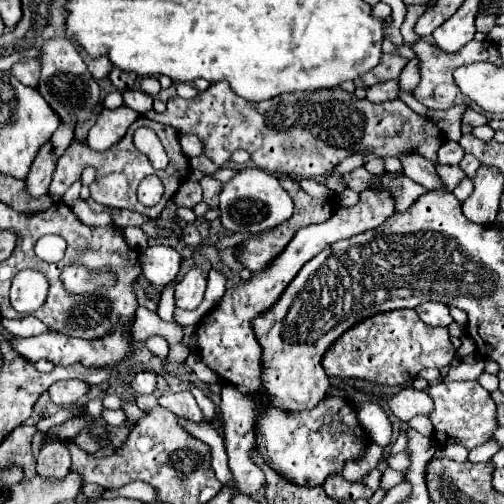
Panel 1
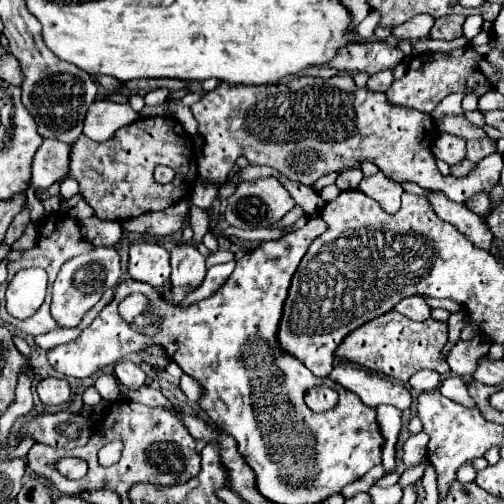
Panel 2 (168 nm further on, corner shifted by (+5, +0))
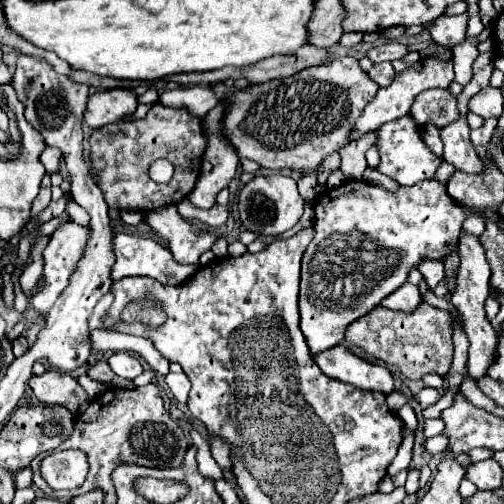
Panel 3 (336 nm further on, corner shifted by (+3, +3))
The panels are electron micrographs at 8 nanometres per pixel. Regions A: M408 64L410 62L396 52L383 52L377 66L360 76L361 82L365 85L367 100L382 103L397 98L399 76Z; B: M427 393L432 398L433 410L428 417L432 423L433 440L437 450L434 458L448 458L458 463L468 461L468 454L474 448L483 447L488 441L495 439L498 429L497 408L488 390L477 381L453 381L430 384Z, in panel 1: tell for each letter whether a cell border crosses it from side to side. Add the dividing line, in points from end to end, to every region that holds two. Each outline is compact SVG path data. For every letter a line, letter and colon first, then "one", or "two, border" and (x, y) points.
A: two, border (398, 81), (388, 79), (365, 87)
B: two, border (437, 447), (448, 443), (458, 443), (469, 451)

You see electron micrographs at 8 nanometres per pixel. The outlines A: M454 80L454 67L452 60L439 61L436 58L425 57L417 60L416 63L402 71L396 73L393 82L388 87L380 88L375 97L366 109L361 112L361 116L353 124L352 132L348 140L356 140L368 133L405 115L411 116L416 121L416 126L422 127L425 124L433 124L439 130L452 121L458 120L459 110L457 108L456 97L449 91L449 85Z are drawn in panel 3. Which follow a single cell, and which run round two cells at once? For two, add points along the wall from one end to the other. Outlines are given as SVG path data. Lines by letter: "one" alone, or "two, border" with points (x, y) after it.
A: two, border (447, 88), (431, 87), (422, 91), (415, 98), (408, 113)

